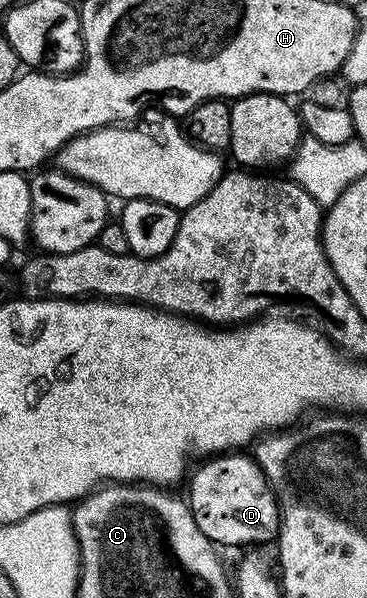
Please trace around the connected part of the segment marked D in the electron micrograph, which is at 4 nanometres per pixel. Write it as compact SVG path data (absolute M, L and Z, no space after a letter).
M229 452L209 457L199 463L201 466L197 470L195 467L191 471L186 482L186 501L202 536L220 548L252 548L255 542L268 542L271 538L273 541L280 533L280 503L276 501L276 493L255 457L248 455L247 458L246 455L244 452Z

